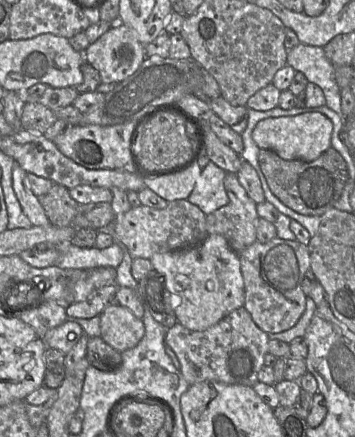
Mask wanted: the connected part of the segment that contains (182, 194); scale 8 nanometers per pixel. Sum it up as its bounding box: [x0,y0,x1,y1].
[144,163,201,202]

